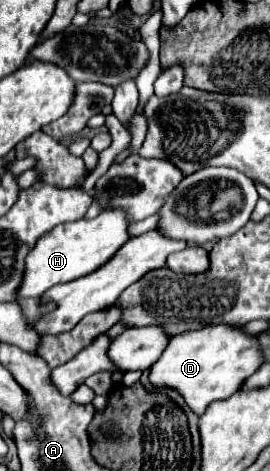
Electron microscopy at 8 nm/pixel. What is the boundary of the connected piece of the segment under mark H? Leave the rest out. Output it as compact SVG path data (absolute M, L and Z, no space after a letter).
M122 208L102 210L92 220L74 220L58 224L50 234L42 236L36 248L28 254L26 274L18 290L18 298L30 298L30 296L38 298L54 284L70 282L98 270L130 240L128 226L130 226L128 214Z

